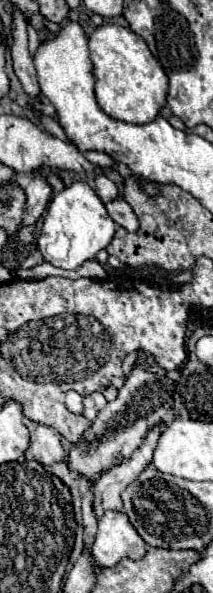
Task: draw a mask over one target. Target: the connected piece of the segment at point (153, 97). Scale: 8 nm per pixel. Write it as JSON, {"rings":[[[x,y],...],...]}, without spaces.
{"rings":[[[101,25],[89,37],[89,51],[93,61],[93,73],[97,77],[95,97],[99,107],[115,119],[127,123],[149,123],[153,121],[167,97],[167,75],[151,55],[145,41],[127,27]]]}

